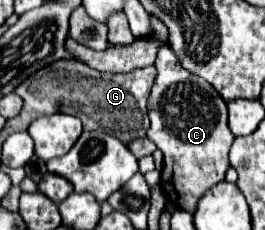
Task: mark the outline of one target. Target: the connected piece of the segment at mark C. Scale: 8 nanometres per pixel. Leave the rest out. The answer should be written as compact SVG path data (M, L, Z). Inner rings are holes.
M162 44L156 58L156 82L148 100L150 130L146 136L162 150L164 168L160 176L160 186L168 200L178 202L176 208L186 212L196 210L198 198L214 184L224 180L230 168L228 150L234 136L228 128L228 108L220 94L192 72L184 70L168 44Z

